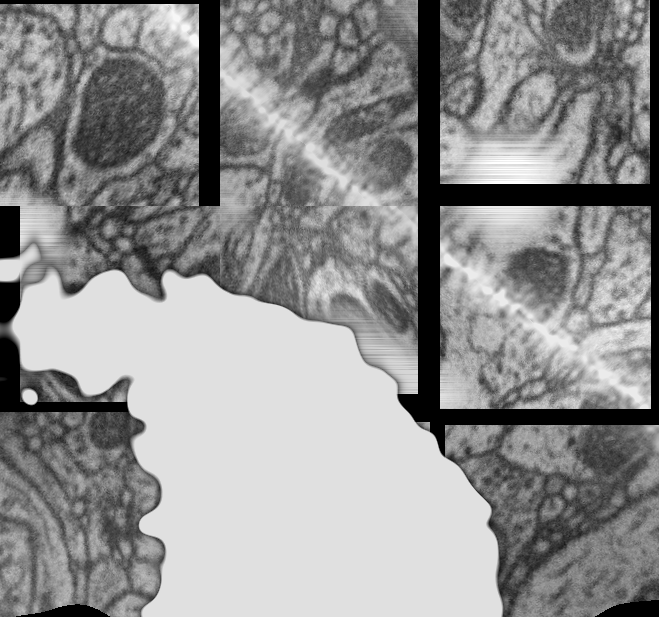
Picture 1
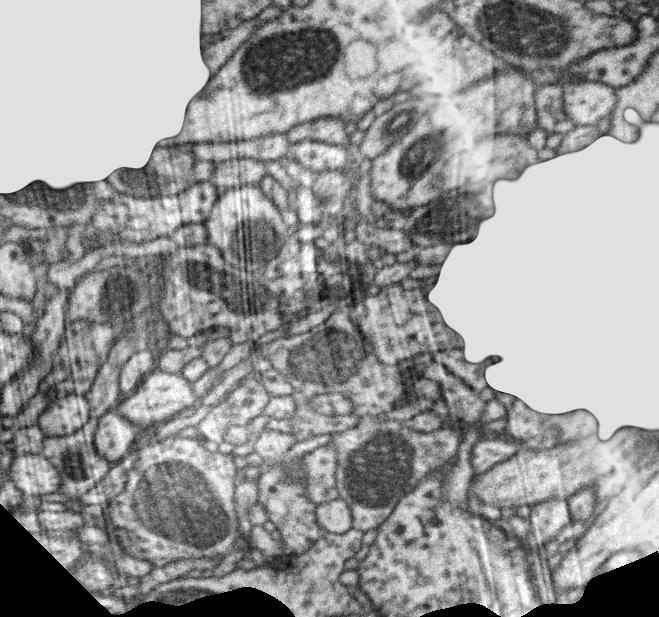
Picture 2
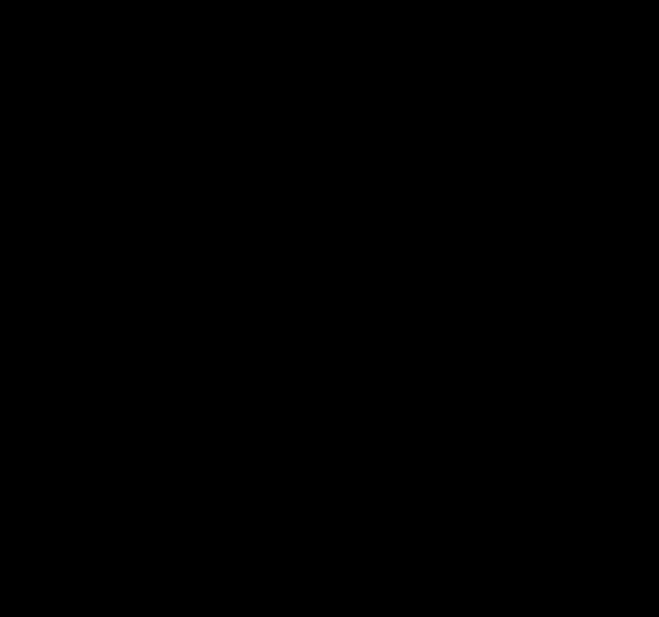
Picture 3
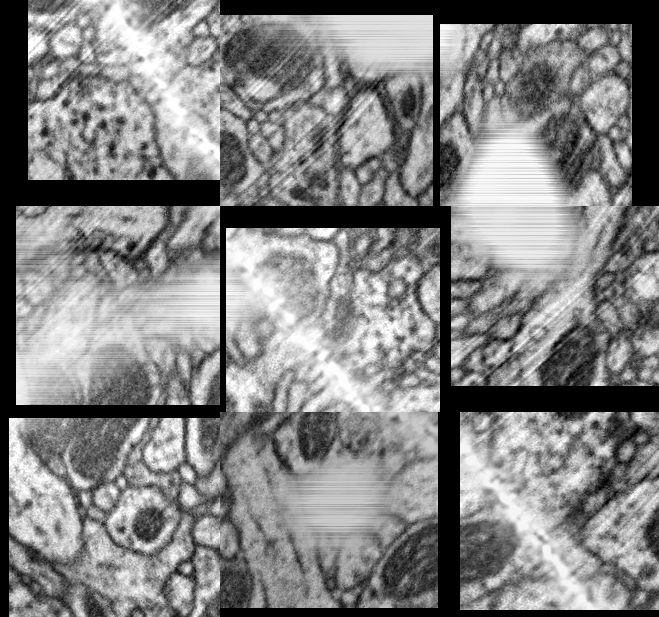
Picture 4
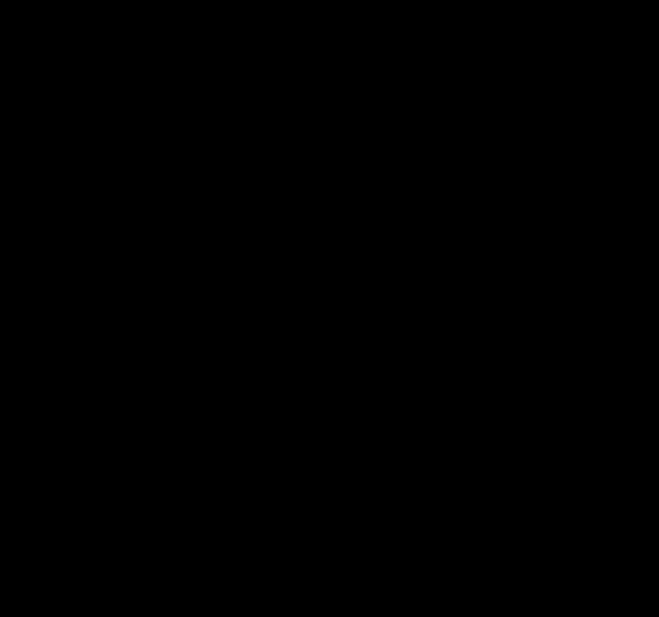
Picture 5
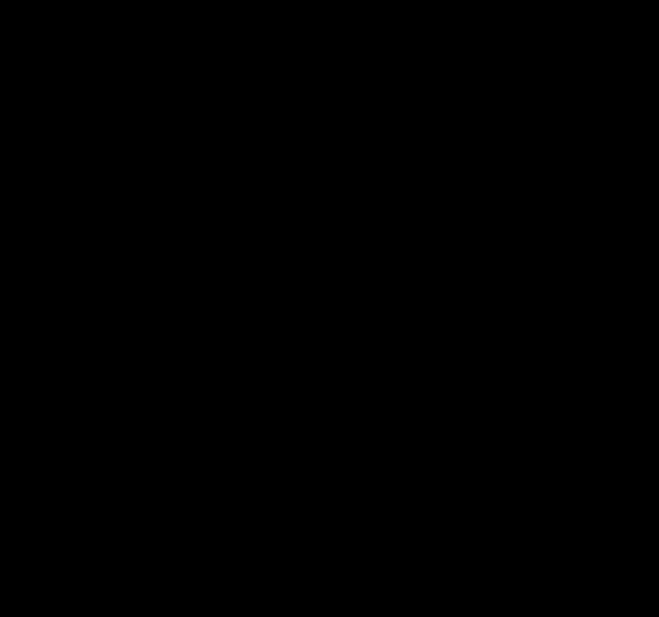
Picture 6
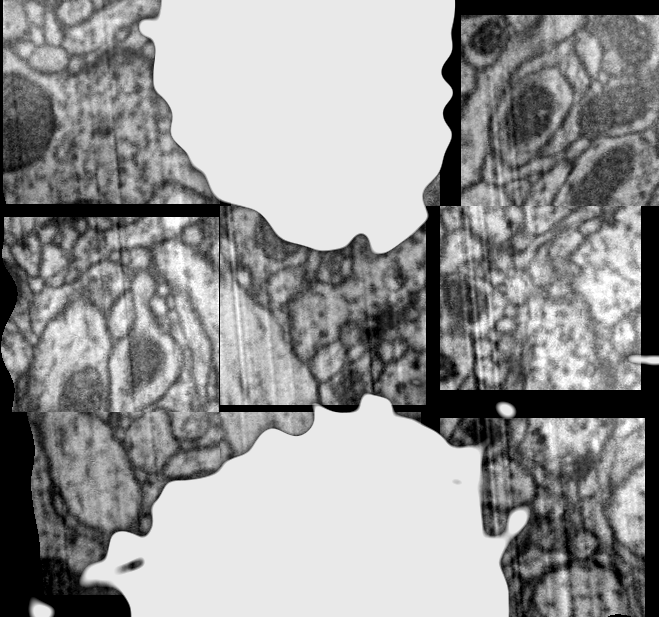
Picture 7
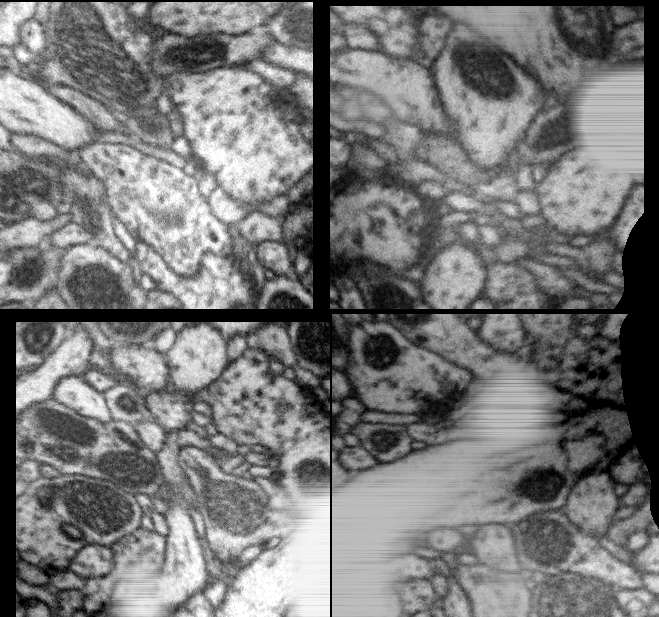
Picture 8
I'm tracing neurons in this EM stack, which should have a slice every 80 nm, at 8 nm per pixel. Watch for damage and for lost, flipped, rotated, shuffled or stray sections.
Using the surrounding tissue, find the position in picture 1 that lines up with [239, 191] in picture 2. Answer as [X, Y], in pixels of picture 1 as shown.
[448, 162]

